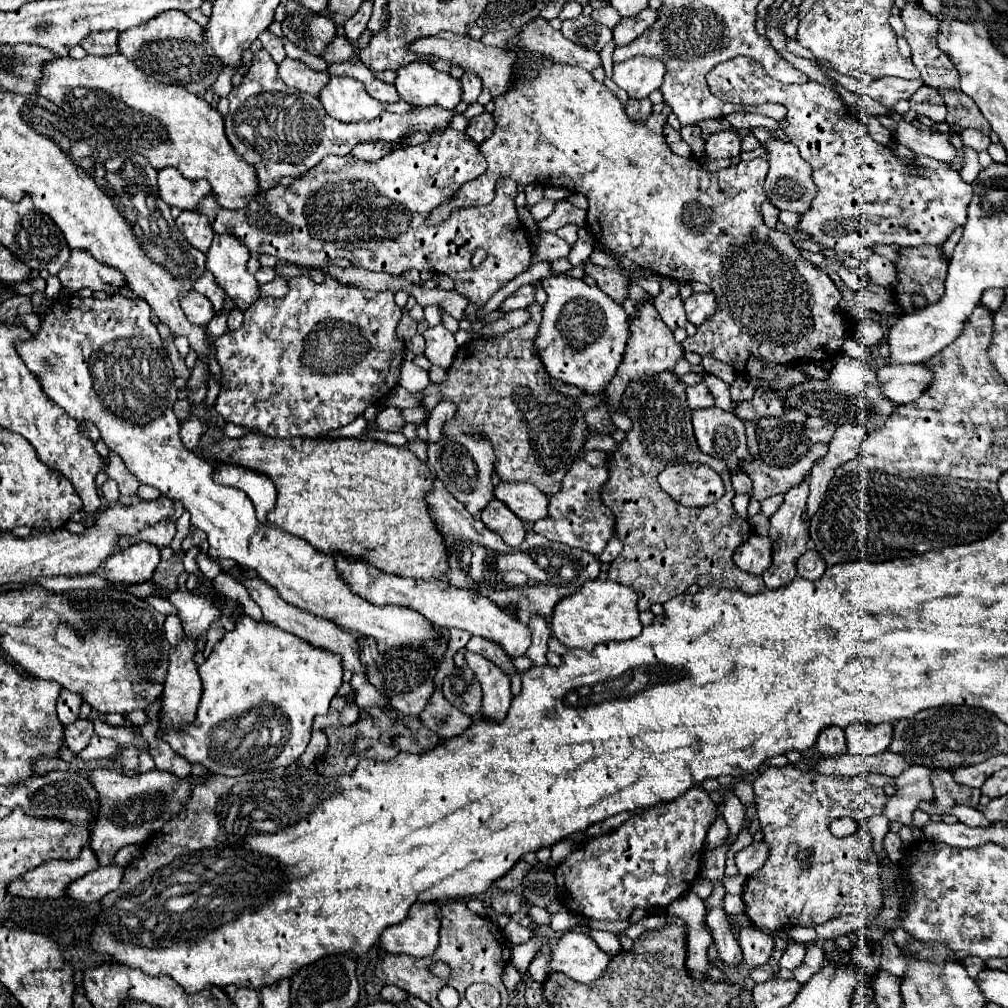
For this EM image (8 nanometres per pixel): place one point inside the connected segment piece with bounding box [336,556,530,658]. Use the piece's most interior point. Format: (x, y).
(448, 607)

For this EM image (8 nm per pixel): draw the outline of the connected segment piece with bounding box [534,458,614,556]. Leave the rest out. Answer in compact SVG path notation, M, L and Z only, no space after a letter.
M606 458L604 466L594 468L584 460L576 460L564 477L558 494L554 494L554 498L550 498L548 516L534 524L534 532L546 536L550 542L560 542L570 548L580 548L580 550L586 550L586 552L598 556L606 548L610 536L614 534L614 514L610 512L610 508L602 506L602 500L600 500L600 490L604 486L604 482L608 480L608 468L610 468L608 462L610 462L610 458Z

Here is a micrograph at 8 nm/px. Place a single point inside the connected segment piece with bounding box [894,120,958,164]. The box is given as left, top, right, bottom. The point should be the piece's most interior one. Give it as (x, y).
(934, 144)

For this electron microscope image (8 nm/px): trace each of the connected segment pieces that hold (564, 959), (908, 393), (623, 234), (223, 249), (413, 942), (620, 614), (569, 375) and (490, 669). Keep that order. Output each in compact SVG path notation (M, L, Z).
M568 930L562 934L556 946L552 946L552 958L548 962L548 974L562 972L576 982L590 984L602 976L608 962L612 960L610 954L602 954L594 940L588 934L578 930Z
M888 364L878 370L882 392L896 406L914 402L932 382L934 374L924 364Z
M506 48L516 52L518 67L520 68L520 76L510 87L510 94L504 94L502 98L494 98L494 116L496 116L496 130L494 136L484 140L479 144L480 152L484 154L486 162L488 162L488 172L482 178L470 180L466 182L454 200L442 204L438 210L434 210L434 214L426 220L430 224L434 222L442 222L446 220L446 214L450 210L454 210L454 206L480 206L480 204L488 204L494 198L494 184L498 178L512 178L516 184L546 184L546 186L562 186L562 188L570 188L574 192L580 192L588 198L588 228L592 230L592 234L596 236L596 240L600 244L604 244L612 254L622 254L626 258L630 258L632 262L636 262L638 266L650 268L658 274L664 274L666 278L678 280L678 282L704 282L708 284L708 288L714 292L716 302L718 302L718 310L716 314L699 326L694 336L688 336L681 344L682 349L686 352L694 352L700 356L712 356L716 360L726 362L728 366L732 366L738 374L746 374L746 362L750 356L762 360L766 366L780 366L780 364L796 364L800 360L812 360L812 362L824 362L824 360L832 360L840 354L844 340L850 336L850 328L854 322L854 314L852 310L848 310L846 306L842 306L842 294L840 290L834 286L834 282L828 278L826 272L822 272L820 268L816 268L814 264L810 264L806 258L802 258L800 250L796 248L796 244L792 242L792 238L784 232L774 232L770 230L764 220L762 220L762 212L760 212L760 204L766 200L764 194L764 178L768 172L768 162L764 158L754 158L750 162L740 162L740 164L730 164L724 170L716 170L716 172L708 172L702 168L698 158L680 158L676 156L664 136L662 130L666 126L666 114L650 114L644 122L634 122L628 118L624 104L600 82L596 82L592 78L592 74L586 74L584 70L574 70L574 66L554 66L554 62L549 58L530 57L530 54L517 48Z
M216 234L210 250L206 252L206 268L242 312L260 298L260 284L246 266L248 258L250 252L242 246L242 242L236 242L236 238L226 234Z
M416 902L408 918L388 926L378 942L380 956L408 954L414 958L432 956L440 942L440 908L436 902Z
M592 580L586 582L578 592L562 598L558 606L554 606L550 628L558 642L566 648L584 648L592 650L594 644L602 644L606 640L628 640L642 632L642 624L638 620L636 608L638 596L628 586L610 582L610 580Z
M568 274L544 278L542 288L548 300L542 310L534 346L546 374L564 384L578 386L586 394L602 394L622 362L626 338L630 336L626 326L628 316L622 304L614 302L598 286L590 286Z
M466 654L468 668L474 670L476 678L482 684L482 714L492 720L502 720L508 712L512 692L510 692L510 676L498 668L494 662L486 660L482 654Z

